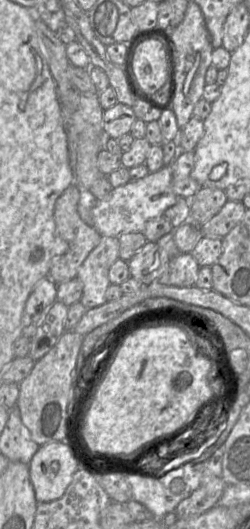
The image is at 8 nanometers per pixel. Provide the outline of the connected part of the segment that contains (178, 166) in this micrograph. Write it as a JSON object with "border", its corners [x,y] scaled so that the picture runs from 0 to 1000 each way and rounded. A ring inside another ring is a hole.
{"border":[[[720,285],[688,308],[688,357],[712,374],[764,376],[808,353],[768,335],[776,285]]]}

